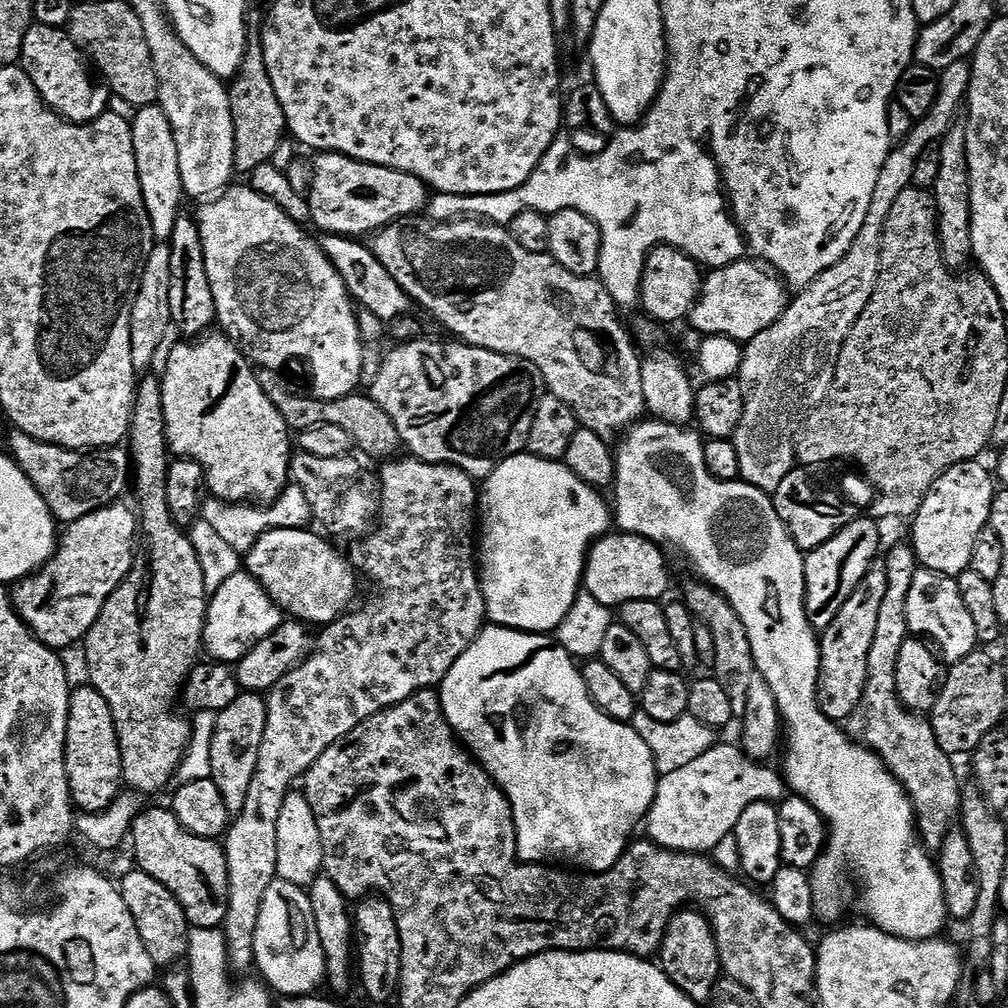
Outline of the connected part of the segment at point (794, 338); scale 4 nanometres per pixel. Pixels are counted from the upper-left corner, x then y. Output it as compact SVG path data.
M956 58L944 69L939 69L938 96L934 98L934 106L930 106L930 114L926 118L915 121L906 134L904 140L899 141L888 153L886 166L882 166L882 174L878 174L878 186L874 186L874 198L870 198L870 210L866 214L866 222L862 230L858 230L858 238L850 246L850 250L830 270L822 273L817 280L810 282L806 287L799 289L796 296L791 297L790 303L784 312L762 334L758 334L752 340L743 345L744 357L740 363L738 383L744 395L744 409L742 420L738 422L738 430L733 434L731 441L734 450L738 452L738 466L740 467L740 479L745 484L754 486L766 493L778 490L778 485L786 474L794 471L796 459L796 439L808 415L813 408L823 405L828 398L828 392L832 389L838 354L862 310L866 310L866 302L874 294L874 286L878 282L880 273L880 239L886 222L886 214L890 214L890 206L894 206L894 198L902 194L902 190L912 187L914 178L914 162L918 162L918 154L922 150L933 147L944 139L945 134L952 129L957 121L956 111L961 111L968 95L972 66L967 59Z

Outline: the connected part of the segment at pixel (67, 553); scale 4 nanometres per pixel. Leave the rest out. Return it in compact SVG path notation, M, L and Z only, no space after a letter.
M124 503L107 504L67 525L48 563L11 589L12 607L43 647L60 652L83 641L102 606L134 567L132 543L138 540L138 512L131 503Z

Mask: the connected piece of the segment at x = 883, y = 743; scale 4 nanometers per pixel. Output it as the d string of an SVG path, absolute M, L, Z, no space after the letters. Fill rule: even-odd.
M907 543L904 544L898 545L889 554L888 560L883 561L888 589L886 598L882 598L882 610L878 610L874 640L870 642L864 690L855 710L846 721L846 731L848 739L864 745L869 752L876 753L892 777L904 788L915 813L919 839L925 849L936 850L953 827L952 819L955 821L961 811L962 787L956 781L953 757L944 752L942 746L938 746L931 723L923 715L908 711L896 693L898 650L902 650L904 641L910 636L905 616L906 594L918 571L913 549Z

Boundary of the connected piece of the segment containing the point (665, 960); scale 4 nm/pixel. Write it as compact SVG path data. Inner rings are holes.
M688 906L673 914L660 943L658 963L666 978L670 978L670 982L674 982L674 986L678 986L682 994L690 997L697 1006L707 1005L712 999L716 981L721 979L722 969L712 925L701 912Z

